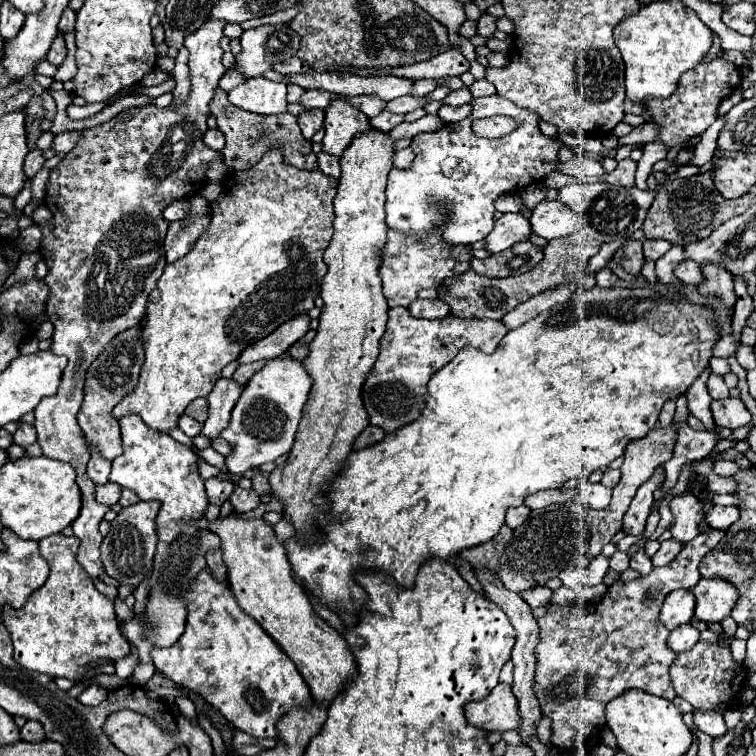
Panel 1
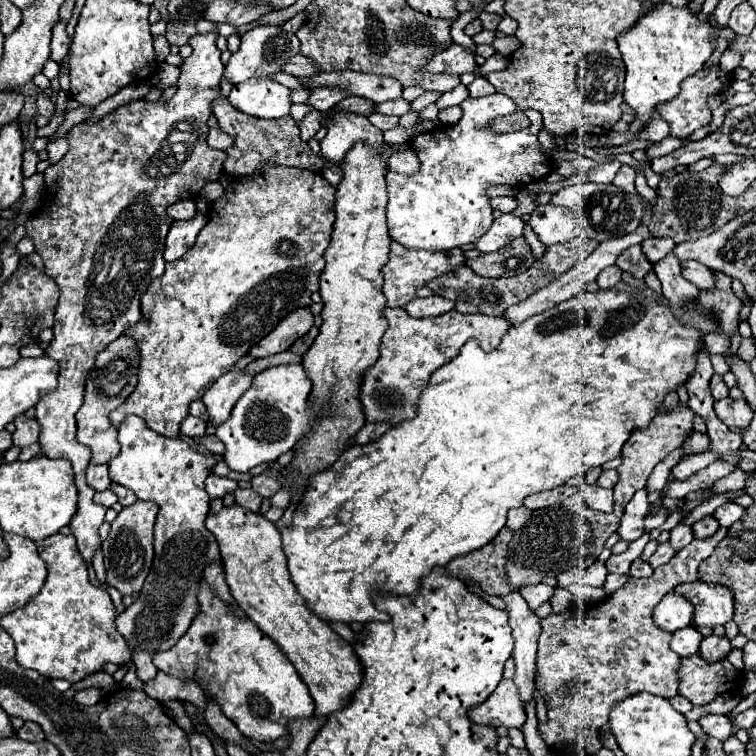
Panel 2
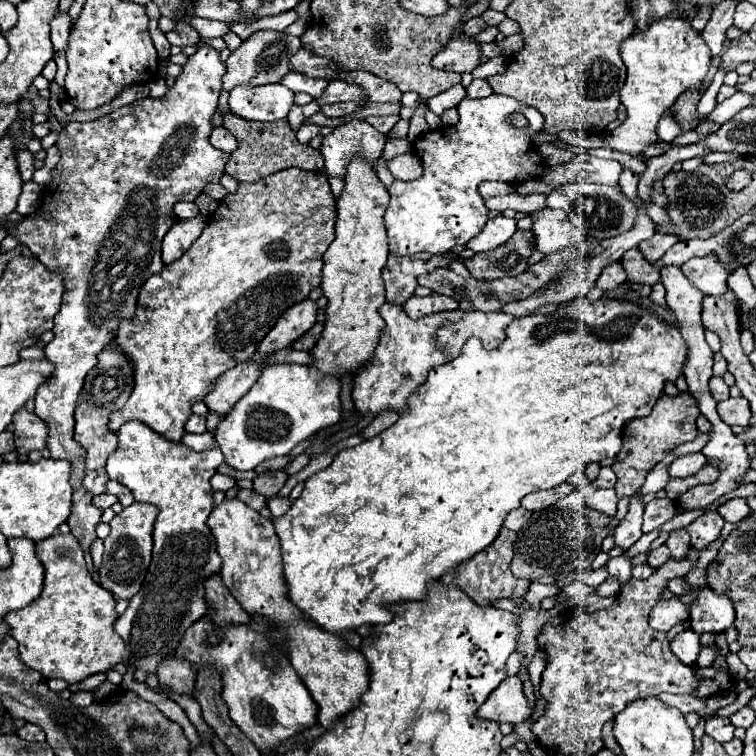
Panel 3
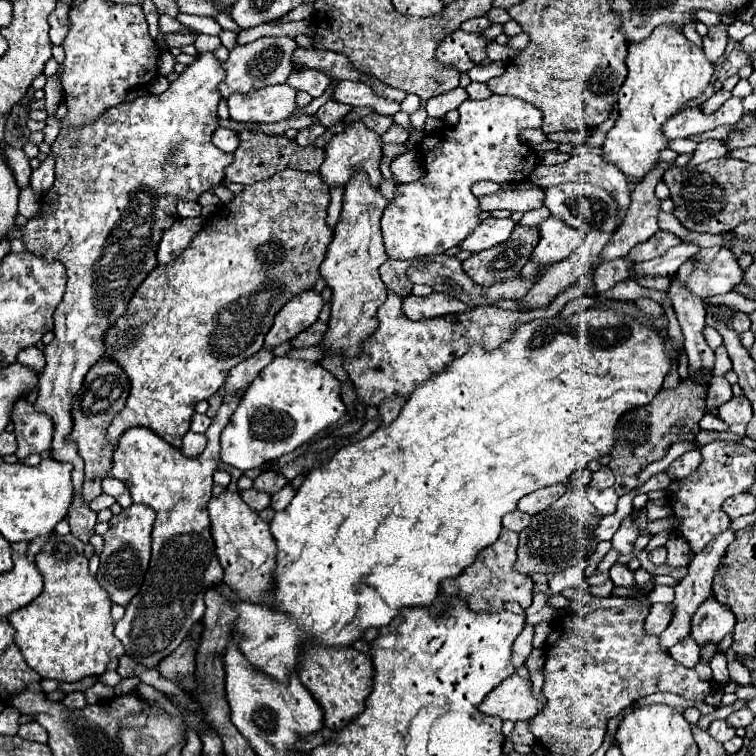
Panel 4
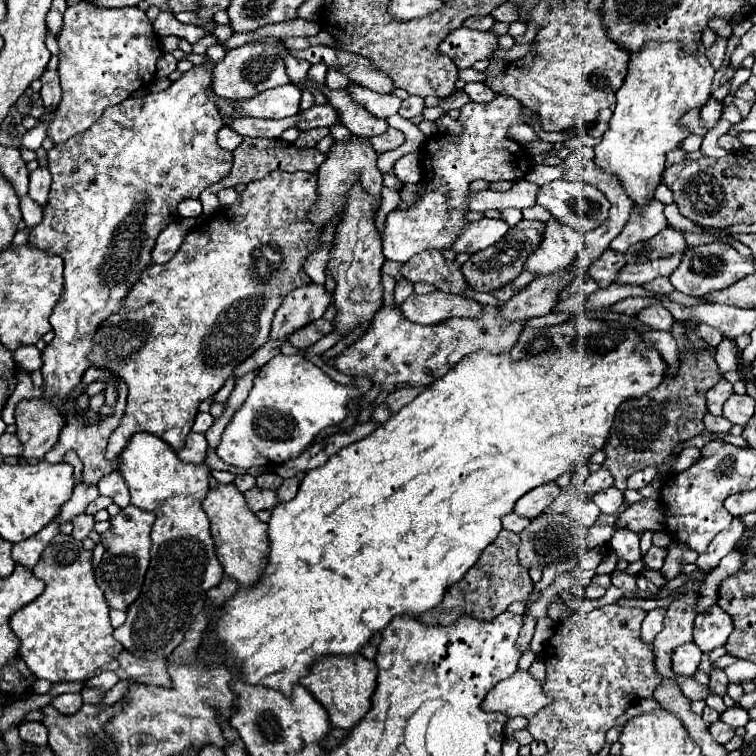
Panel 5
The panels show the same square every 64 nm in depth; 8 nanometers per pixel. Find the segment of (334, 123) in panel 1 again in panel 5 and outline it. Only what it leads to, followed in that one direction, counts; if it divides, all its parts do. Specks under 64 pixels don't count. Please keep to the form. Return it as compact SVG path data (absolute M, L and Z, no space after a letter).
M350 136L350 140L344 142L334 142L332 148L328 150L328 158L322 162L322 168L318 170L318 202L310 212L310 220L318 226L326 226L330 218L336 214L342 216L344 204L346 204L346 192L350 184L362 184L364 190L368 190L372 196L380 198L380 188L382 188L382 172L376 166L378 152L372 148L370 138L362 136Z

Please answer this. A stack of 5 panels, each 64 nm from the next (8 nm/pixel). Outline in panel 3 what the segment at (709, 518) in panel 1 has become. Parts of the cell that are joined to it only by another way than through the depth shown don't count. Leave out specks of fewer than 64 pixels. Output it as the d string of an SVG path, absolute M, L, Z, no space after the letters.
M734 498L734 500L728 500L726 504L722 504L722 506L718 508L718 514L720 514L726 522L736 524L736 522L740 522L744 516L750 514L750 508L748 508L748 504L746 504L744 498Z

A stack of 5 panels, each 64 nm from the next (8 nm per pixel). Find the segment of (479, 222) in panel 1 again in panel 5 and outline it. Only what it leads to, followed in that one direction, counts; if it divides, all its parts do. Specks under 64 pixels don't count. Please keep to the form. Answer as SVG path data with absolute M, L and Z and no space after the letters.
M494 96L488 104L478 104L478 102L468 102L460 108L460 122L464 126L462 134L458 136L448 136L448 134L436 134L430 136L424 146L422 146L422 164L424 164L424 178L420 182L418 190L418 200L412 202L406 208L396 208L386 216L384 224L384 256L388 260L396 262L408 262L412 256L426 252L426 250L446 250L454 244L454 240L466 230L468 220L464 214L468 212L468 200L470 192L468 186L474 180L488 180L488 182L498 182L498 180L510 180L516 182L528 174L532 168L532 158L526 154L526 150L510 138L510 126L512 124L532 124L534 116L524 114L526 108L512 96Z

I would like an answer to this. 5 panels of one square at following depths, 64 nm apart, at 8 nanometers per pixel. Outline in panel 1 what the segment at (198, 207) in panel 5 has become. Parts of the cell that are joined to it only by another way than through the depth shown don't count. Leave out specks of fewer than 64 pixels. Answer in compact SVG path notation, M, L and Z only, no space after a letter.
M176 200L176 202L172 202L172 204L164 210L164 218L166 218L168 222L180 220L180 218L184 218L186 214L188 214L188 202L186 202L186 200Z

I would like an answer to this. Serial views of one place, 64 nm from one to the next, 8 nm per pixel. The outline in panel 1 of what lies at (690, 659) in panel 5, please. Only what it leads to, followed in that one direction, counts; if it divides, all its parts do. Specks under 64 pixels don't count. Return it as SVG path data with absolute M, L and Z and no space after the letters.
M682 624L680 628L674 628L668 636L668 646L674 650L674 652L684 652L688 648L692 648L696 642L700 640L700 632L690 626L690 624Z

